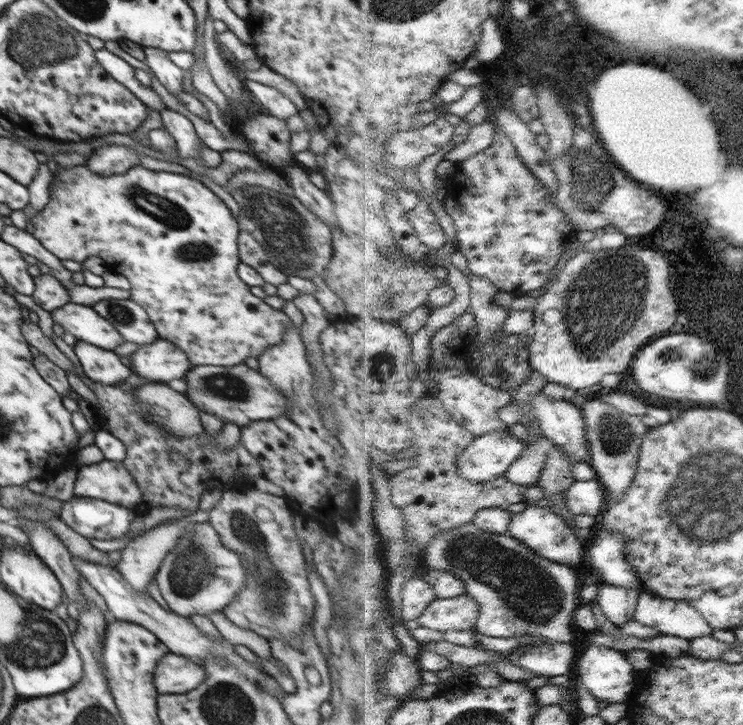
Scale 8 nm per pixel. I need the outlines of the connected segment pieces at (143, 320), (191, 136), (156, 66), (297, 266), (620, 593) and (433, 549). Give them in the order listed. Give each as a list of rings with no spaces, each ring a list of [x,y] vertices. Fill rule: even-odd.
[[[108,298],[94,303],[92,307],[116,327],[124,342],[135,342],[141,347],[159,338],[147,312],[132,299]]]
[[[169,108],[160,110],[163,124],[178,144],[175,157],[192,158],[200,154],[203,140],[195,131],[195,126],[184,114]]]
[[[144,48],[145,60],[148,68],[154,72],[154,76],[158,78],[160,84],[175,97],[184,92],[182,82],[184,80],[185,71],[176,66],[169,58],[169,53],[160,48]]]
[[[242,186],[235,191],[230,190],[239,206],[237,226],[240,230],[247,230],[256,242],[267,252],[268,261],[287,276],[294,275],[300,278],[312,279],[321,276],[330,264],[333,256],[333,240],[330,226],[314,215],[296,197],[275,191],[263,186]]]
[[[604,583],[599,586],[597,603],[600,604],[609,621],[621,628],[626,622],[635,620],[634,616],[642,592],[642,589],[636,590],[636,588]]]
[[[472,522],[470,525],[462,526],[460,529],[448,530],[446,532],[442,532],[442,534],[438,534],[436,536],[436,540],[426,548],[424,552],[424,564],[429,566],[432,569],[446,569],[452,571],[452,573],[456,573],[460,579],[464,579],[466,581],[466,587],[468,587],[468,594],[472,595],[472,597],[478,599],[480,601],[480,620],[478,622],[477,629],[479,633],[486,633],[490,636],[497,637],[523,637],[523,636],[539,636],[548,638],[549,641],[558,641],[558,642],[566,642],[571,643],[576,640],[577,634],[577,625],[575,622],[576,612],[578,612],[579,608],[582,606],[583,602],[580,596],[583,594],[583,582],[580,582],[580,576],[578,576],[578,572],[572,568],[572,566],[564,566],[564,563],[560,563],[560,561],[555,561],[550,558],[546,558],[538,552],[534,551],[532,547],[528,546],[528,543],[524,543],[522,539],[518,539],[512,535],[512,533],[504,533],[504,534],[494,534],[494,532],[484,531],[482,528],[479,528],[475,522]]]

